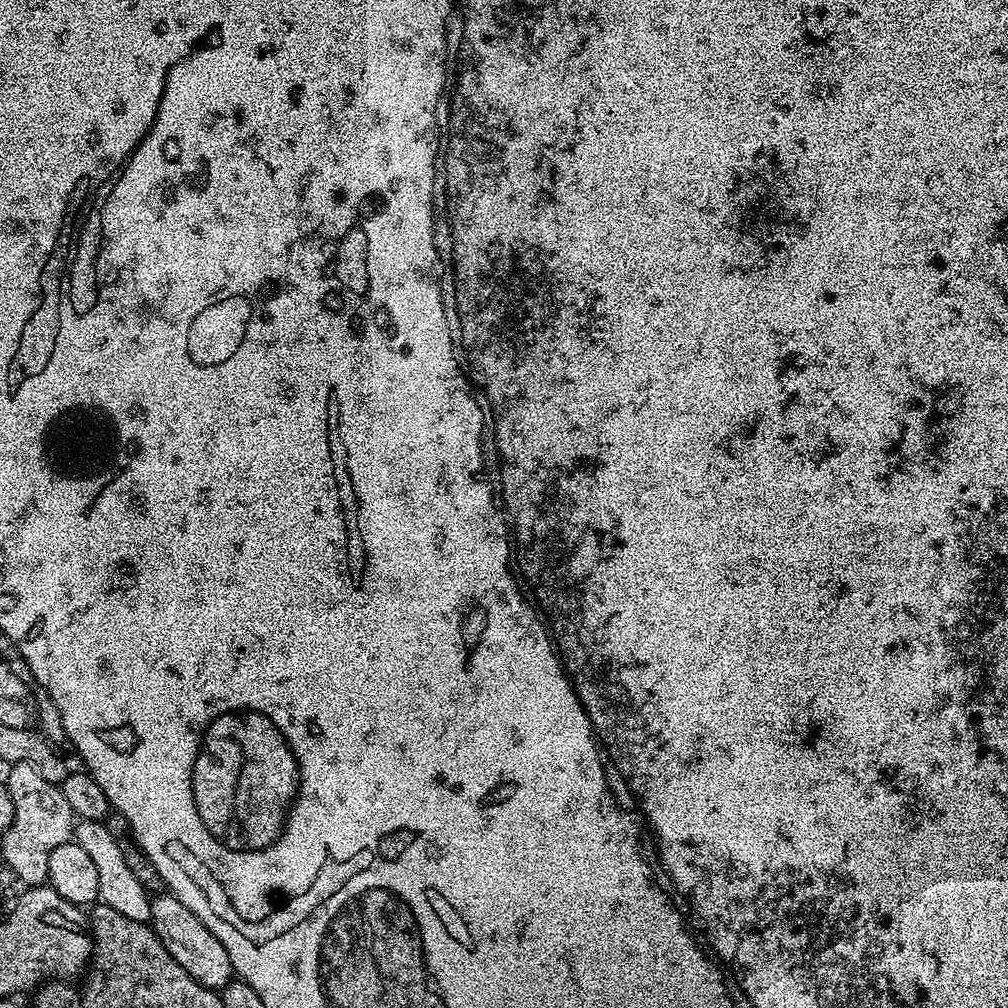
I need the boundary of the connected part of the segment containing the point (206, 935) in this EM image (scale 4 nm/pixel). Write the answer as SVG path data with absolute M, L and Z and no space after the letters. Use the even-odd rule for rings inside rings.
M156 894L151 897L152 918L150 927L156 937L166 946L166 950L202 986L213 990L223 990L234 978L230 954L226 954L226 946L210 934L210 930L199 920L194 913L177 896L171 894Z

